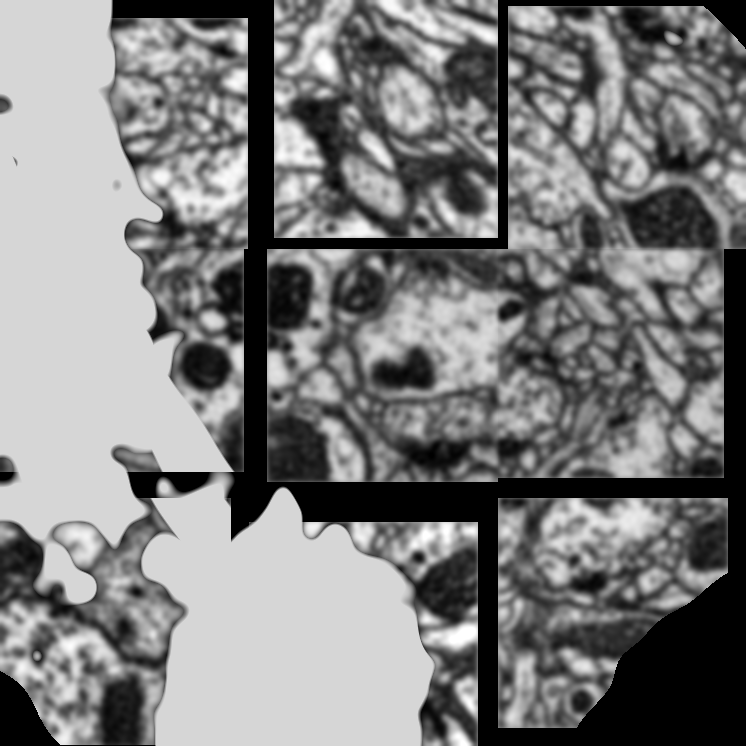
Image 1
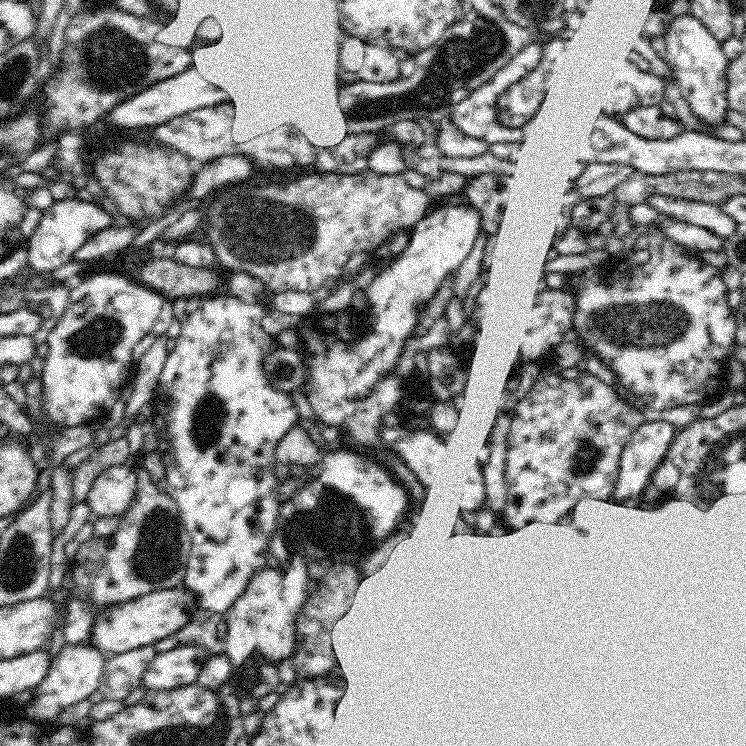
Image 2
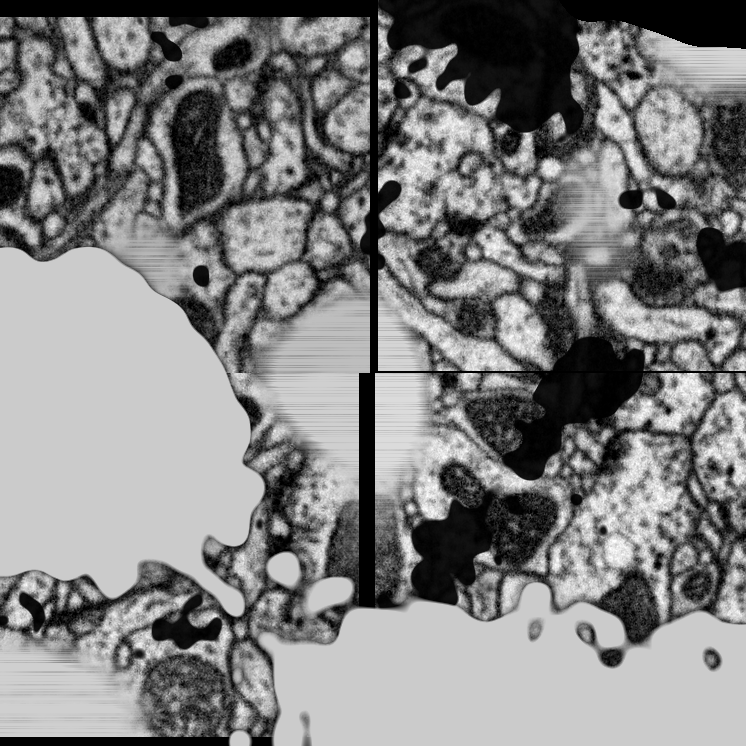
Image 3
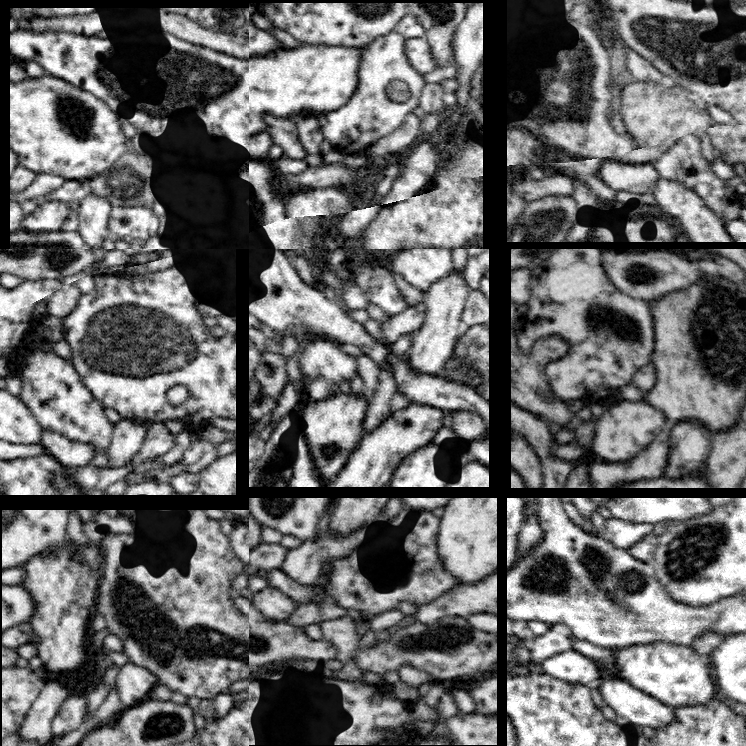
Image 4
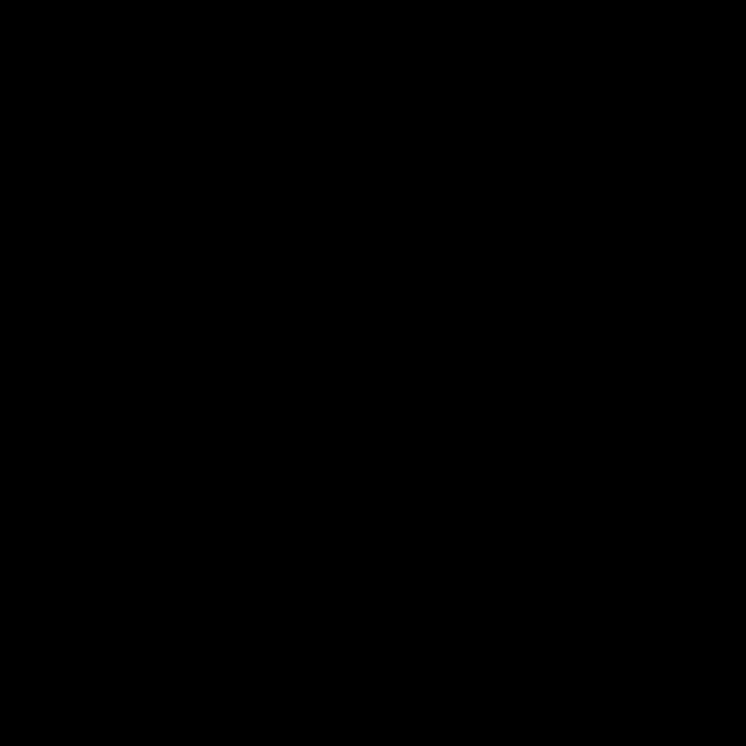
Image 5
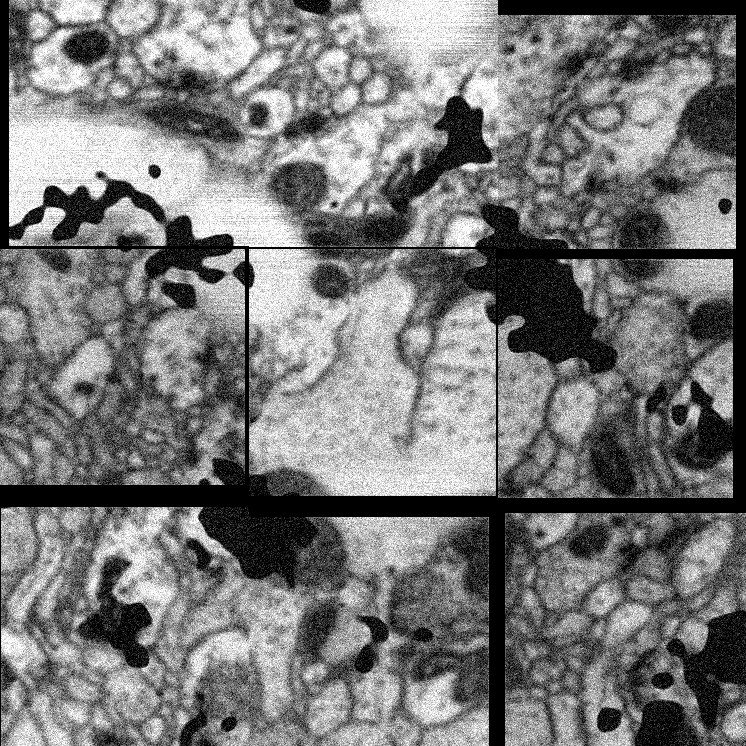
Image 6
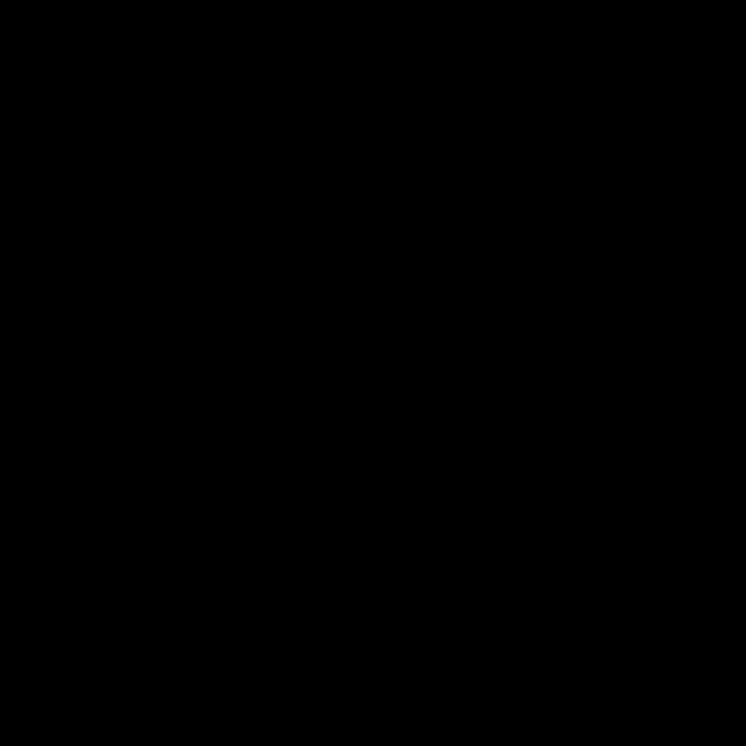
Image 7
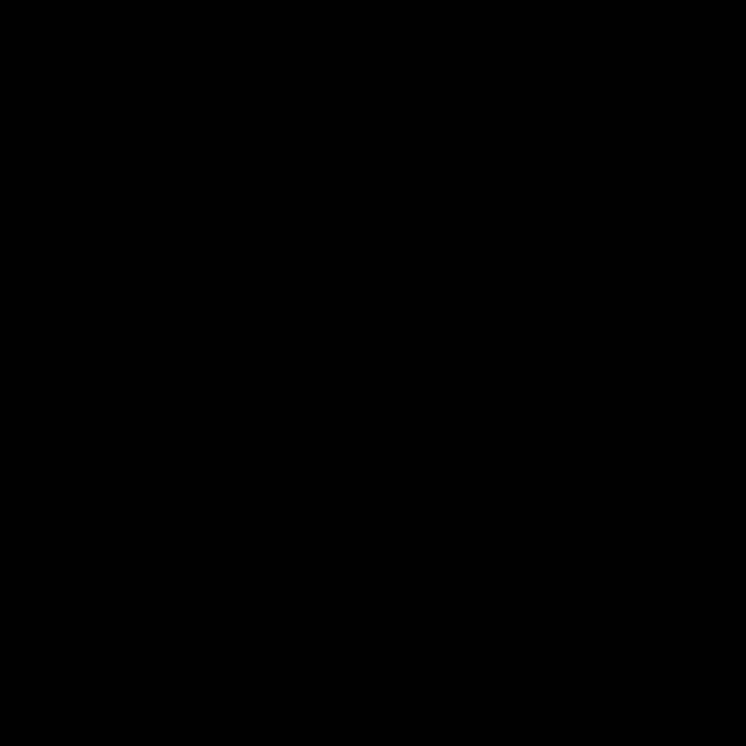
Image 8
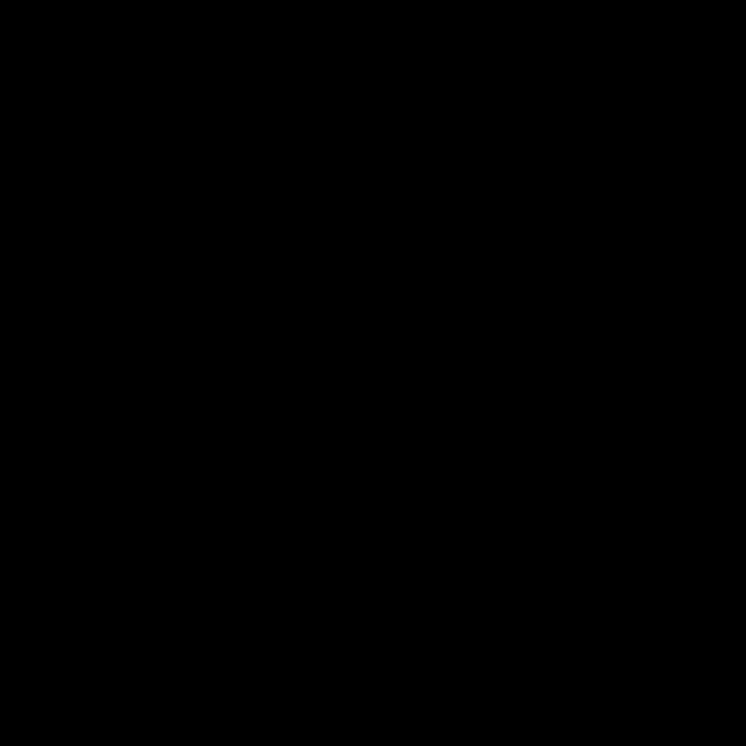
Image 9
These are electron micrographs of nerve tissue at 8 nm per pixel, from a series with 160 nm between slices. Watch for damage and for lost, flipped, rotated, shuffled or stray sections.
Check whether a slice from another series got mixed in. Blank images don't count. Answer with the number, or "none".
6

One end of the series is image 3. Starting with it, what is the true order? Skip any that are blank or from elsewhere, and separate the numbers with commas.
3, 4, 2, 1

